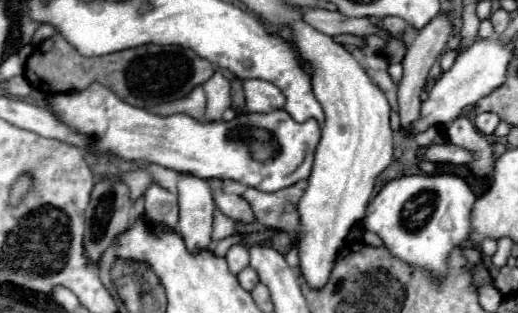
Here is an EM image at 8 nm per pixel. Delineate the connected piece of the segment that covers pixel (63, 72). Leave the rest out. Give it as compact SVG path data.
M53 35L41 41L35 47L33 55L27 59L25 67L25 77L29 79L29 83L47 95L83 91L91 83L103 83L119 99L123 89L123 101L141 109L183 99L195 87L203 85L213 73L215 69L207 59L201 59L199 55L195 55L195 51L179 45L141 45L111 55L83 57L61 35Z

